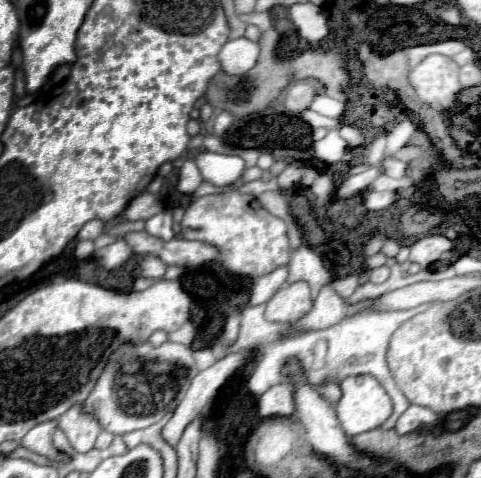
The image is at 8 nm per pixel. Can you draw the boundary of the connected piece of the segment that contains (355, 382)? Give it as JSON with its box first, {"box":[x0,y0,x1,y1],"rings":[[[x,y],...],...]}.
{"box":[336,375,392,437],"rings":[[[372,375],[346,377],[336,415],[348,437],[378,429],[392,415],[392,399]]]}

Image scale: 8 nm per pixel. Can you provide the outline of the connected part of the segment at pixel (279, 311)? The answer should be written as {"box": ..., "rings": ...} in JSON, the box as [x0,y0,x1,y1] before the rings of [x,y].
{"box":[266,281,312,323],"rings":[[[304,281],[290,283],[282,287],[268,303],[266,303],[266,319],[276,323],[290,323],[302,317],[306,309],[310,309],[312,297],[310,287]]]}

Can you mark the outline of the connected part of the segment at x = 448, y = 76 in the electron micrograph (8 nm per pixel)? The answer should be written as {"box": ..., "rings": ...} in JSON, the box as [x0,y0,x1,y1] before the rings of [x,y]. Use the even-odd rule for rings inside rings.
{"box":[410,55,460,113],"rings":[[[430,55],[410,73],[410,83],[428,105],[438,105],[446,113],[458,97],[460,67],[444,55]]]}

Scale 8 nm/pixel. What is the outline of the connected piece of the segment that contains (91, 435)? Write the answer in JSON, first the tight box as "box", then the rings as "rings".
{"box":[58,405,102,453],"rings":[[[74,405],[72,409],[68,409],[58,419],[58,427],[66,433],[70,445],[78,453],[86,453],[86,451],[94,449],[94,441],[96,441],[98,433],[102,431],[98,421],[94,421],[94,417],[90,417],[88,413],[82,411],[82,405]]]}

